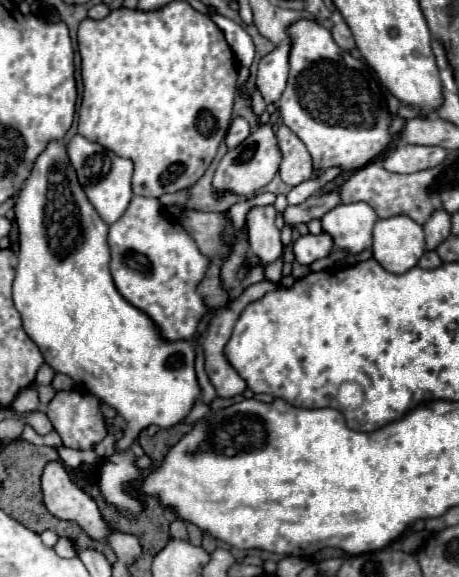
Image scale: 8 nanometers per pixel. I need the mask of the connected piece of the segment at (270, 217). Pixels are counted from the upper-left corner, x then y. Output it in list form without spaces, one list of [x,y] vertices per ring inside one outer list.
[[[254,206],[246,214],[246,228],[250,238],[250,248],[260,256],[262,264],[270,264],[282,256],[280,230],[276,228],[274,206]]]

